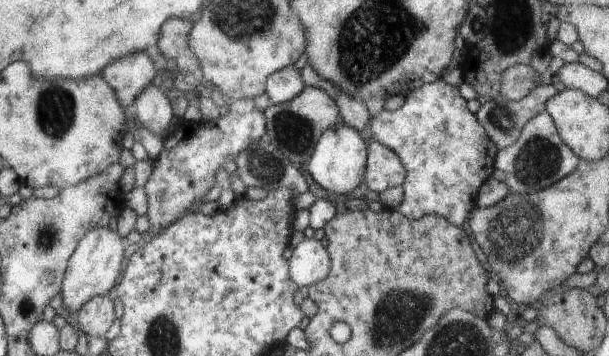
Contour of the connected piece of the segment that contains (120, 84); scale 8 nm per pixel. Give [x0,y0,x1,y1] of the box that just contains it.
[103,52,158,109]

